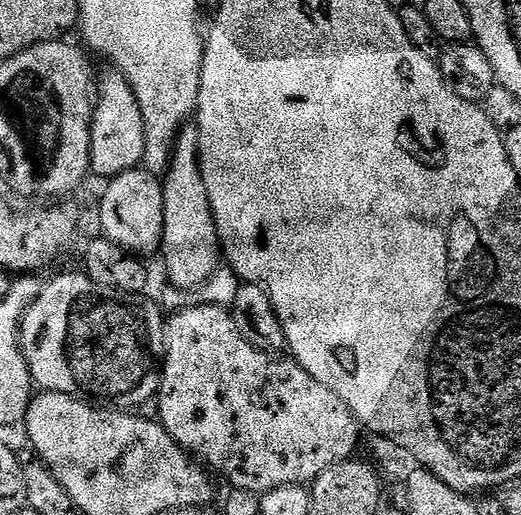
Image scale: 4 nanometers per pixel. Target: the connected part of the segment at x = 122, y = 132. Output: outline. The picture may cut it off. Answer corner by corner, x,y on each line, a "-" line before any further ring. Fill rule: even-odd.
111,70
97,84
95,115
91,126
91,172
110,178
130,168
140,167
145,154
145,122
141,118
141,106
119,71

